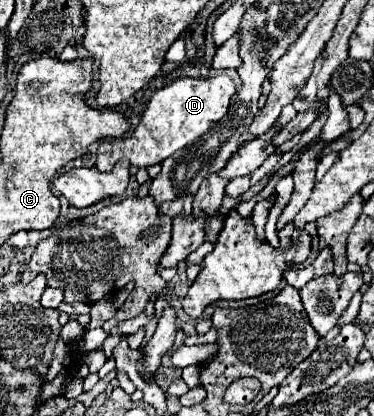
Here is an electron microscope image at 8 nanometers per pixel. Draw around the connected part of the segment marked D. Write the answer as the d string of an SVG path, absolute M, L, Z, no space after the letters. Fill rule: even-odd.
M216 75L216 77L206 77L206 79L202 77L200 79L192 79L192 77L174 79L172 83L168 83L166 87L158 89L152 95L146 111L142 113L138 127L134 129L130 137L105 140L98 147L96 167L100 171L110 171L116 165L116 161L122 161L122 159L128 159L136 167L150 167L150 165L162 163L166 157L170 157L178 149L202 137L212 127L212 123L220 121L226 115L234 93L236 93L236 83L228 75Z

